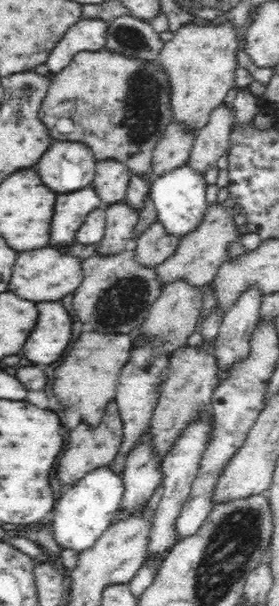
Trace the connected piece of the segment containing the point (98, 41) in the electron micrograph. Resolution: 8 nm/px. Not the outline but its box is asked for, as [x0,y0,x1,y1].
[47,17,107,72]

